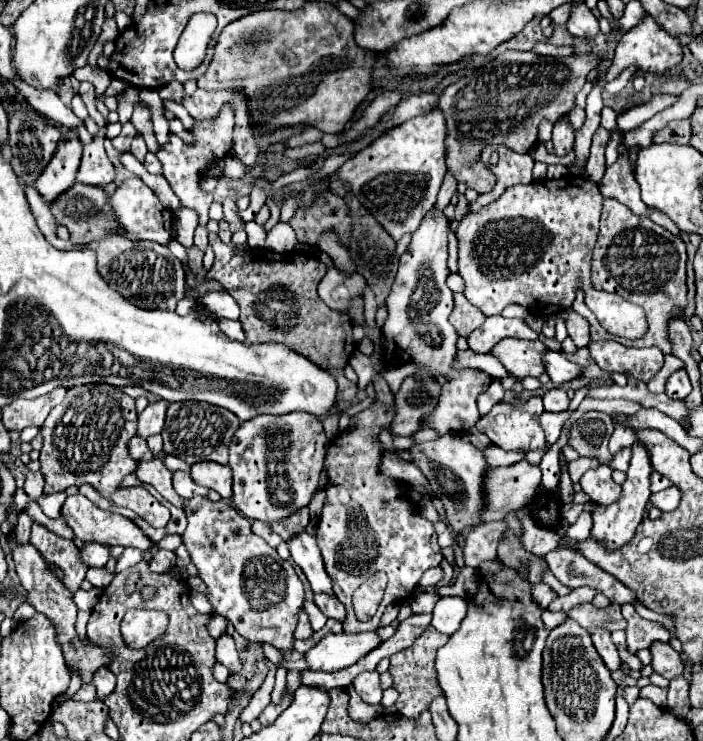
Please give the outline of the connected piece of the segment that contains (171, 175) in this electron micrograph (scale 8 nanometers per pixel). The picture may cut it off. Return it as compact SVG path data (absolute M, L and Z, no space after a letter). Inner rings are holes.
M224 104L222 110L212 118L212 120L196 120L196 124L188 130L188 134L194 136L192 144L186 144L178 134L170 132L168 134L168 142L162 144L156 152L162 168L164 168L164 178L168 180L168 184L172 186L172 190L176 192L176 196L180 198L182 206L192 208L198 212L200 224L196 228L194 234L194 244L200 246L200 250L206 250L208 246L208 208L214 200L212 192L204 192L200 186L202 180L202 172L208 170L212 164L224 160L230 152L232 152L232 132L234 132L234 110L230 104Z

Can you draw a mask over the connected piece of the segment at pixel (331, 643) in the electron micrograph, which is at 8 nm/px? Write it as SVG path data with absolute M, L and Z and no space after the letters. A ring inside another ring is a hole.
M376 632L364 634L326 634L314 648L310 648L302 658L310 670L318 672L336 672L344 666L350 666L368 650L374 650L382 640Z

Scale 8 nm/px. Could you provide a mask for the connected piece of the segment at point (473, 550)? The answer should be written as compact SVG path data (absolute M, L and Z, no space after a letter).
M490 522L480 524L478 528L470 530L464 542L464 562L466 566L478 568L484 560L496 558L496 546L500 540L500 534L504 532L504 522Z

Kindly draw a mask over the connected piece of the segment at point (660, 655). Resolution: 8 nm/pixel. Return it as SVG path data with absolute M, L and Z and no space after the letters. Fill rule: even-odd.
M652 642L650 646L652 654L652 668L664 678L676 678L682 674L682 660L680 654L668 644L668 642Z

